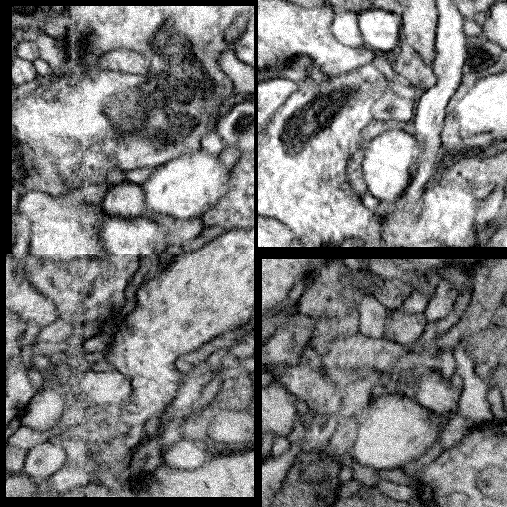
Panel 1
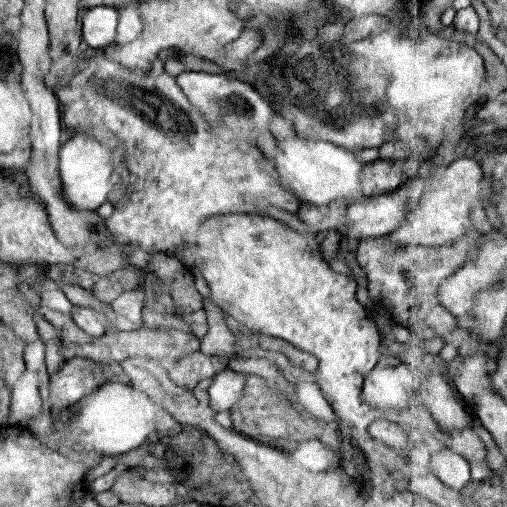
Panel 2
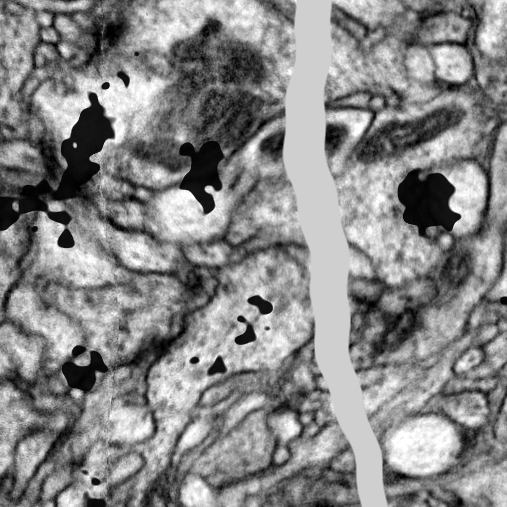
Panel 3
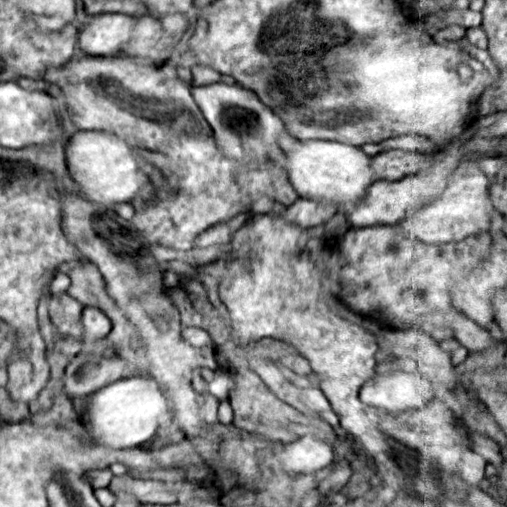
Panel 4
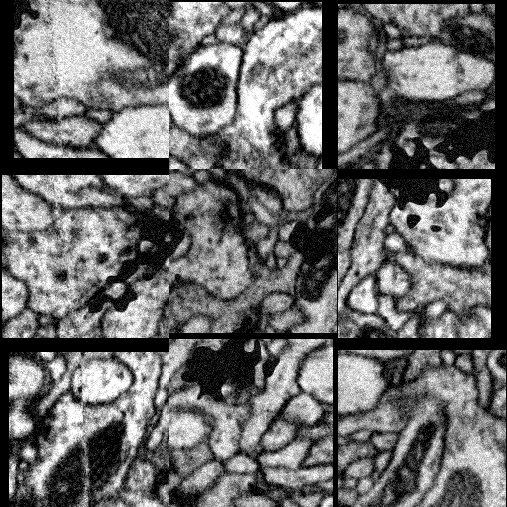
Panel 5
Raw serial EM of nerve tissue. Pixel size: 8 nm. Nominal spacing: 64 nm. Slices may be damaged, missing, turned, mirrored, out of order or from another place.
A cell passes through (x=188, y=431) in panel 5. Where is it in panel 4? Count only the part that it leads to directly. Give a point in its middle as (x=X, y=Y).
(x=308, y=453)

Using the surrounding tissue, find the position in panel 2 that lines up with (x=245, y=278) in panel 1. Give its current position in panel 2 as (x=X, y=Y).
(x=249, y=284)

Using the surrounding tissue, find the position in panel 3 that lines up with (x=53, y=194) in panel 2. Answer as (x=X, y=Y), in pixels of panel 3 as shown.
(x=496, y=221)

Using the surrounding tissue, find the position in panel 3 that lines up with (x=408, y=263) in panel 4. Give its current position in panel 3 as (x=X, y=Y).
(x=120, y=305)

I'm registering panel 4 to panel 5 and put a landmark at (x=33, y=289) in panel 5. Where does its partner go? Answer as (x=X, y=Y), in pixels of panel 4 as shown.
(x=455, y=302)

